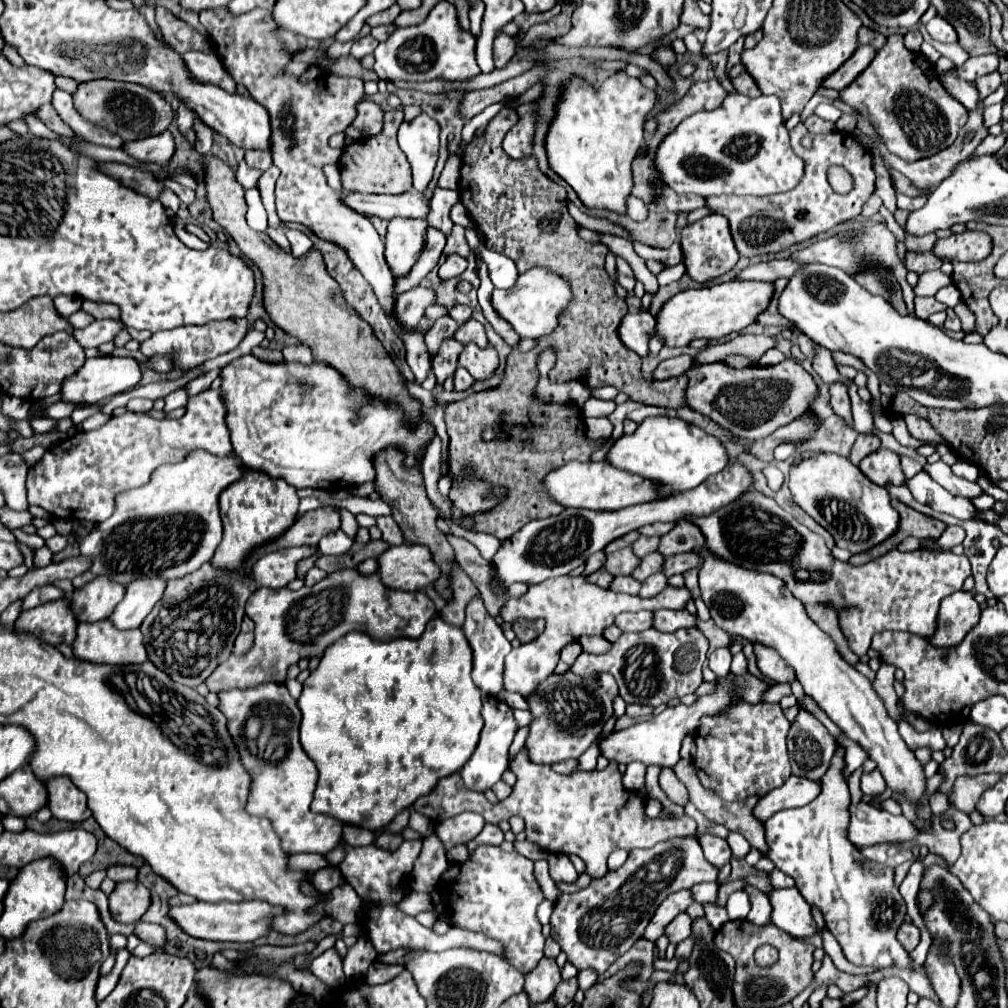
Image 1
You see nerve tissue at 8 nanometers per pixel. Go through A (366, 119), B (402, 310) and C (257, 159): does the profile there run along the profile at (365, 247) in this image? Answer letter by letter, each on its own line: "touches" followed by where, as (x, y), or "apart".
A: touches (356, 111)
B: touches (392, 307)
C: touches (271, 156)

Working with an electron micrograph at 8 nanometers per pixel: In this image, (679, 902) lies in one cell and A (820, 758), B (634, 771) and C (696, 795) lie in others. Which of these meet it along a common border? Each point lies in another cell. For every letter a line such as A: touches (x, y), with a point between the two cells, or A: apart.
A: apart
B: apart
C: apart

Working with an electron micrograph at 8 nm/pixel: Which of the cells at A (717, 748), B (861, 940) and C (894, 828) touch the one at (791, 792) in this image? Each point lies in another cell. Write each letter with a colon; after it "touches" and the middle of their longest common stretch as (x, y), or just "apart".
A: touches (776, 787)
B: touches (796, 807)
C: apart

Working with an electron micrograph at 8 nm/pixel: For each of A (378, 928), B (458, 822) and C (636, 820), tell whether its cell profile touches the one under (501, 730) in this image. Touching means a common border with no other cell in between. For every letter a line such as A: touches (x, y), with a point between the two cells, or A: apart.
A: apart
B: apart
C: touches (467, 787)

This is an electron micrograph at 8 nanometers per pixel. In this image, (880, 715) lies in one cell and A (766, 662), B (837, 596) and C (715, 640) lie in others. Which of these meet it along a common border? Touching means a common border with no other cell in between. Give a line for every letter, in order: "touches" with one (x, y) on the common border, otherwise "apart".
A: touches (779, 655)
B: touches (757, 571)
C: touches (721, 628)

